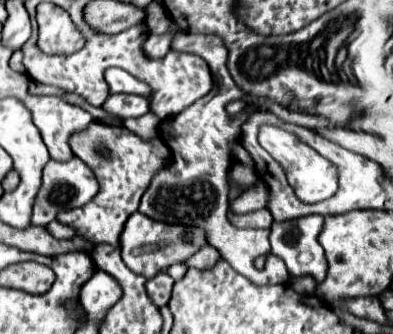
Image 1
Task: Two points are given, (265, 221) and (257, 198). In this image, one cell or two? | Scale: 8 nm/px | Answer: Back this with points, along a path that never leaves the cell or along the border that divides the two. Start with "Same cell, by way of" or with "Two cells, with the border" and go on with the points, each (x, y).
Two cells, with the border (229, 212), (232, 212), (236, 215), (243, 215), (267, 207)

